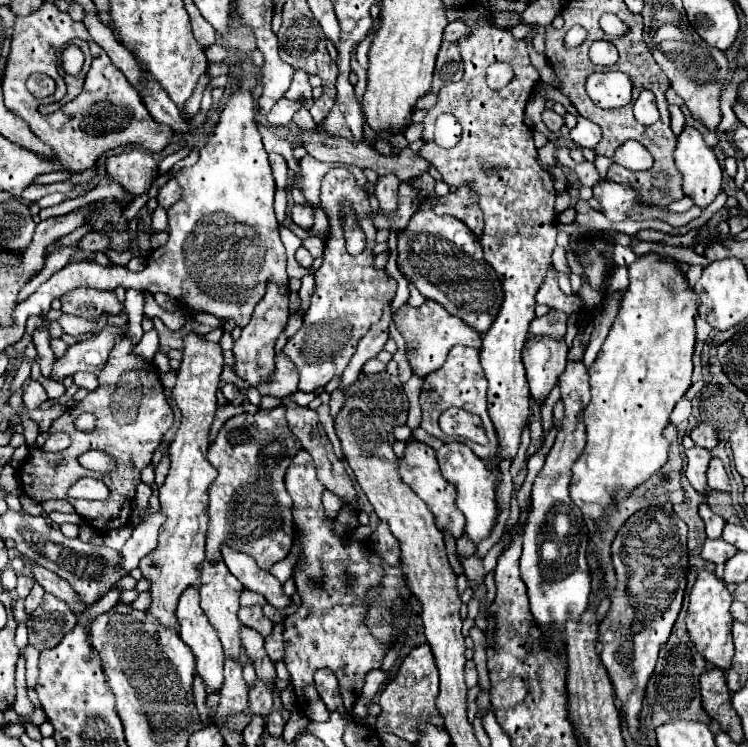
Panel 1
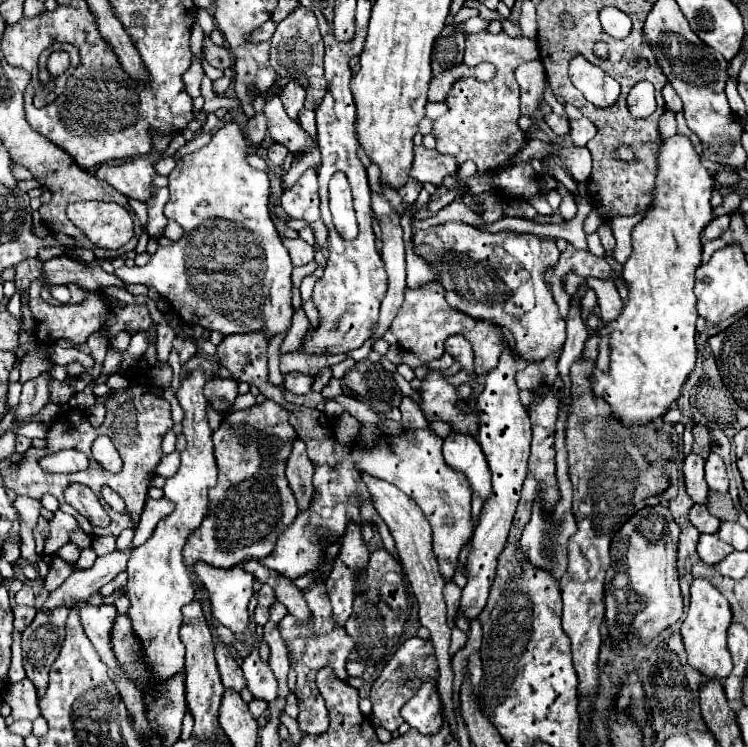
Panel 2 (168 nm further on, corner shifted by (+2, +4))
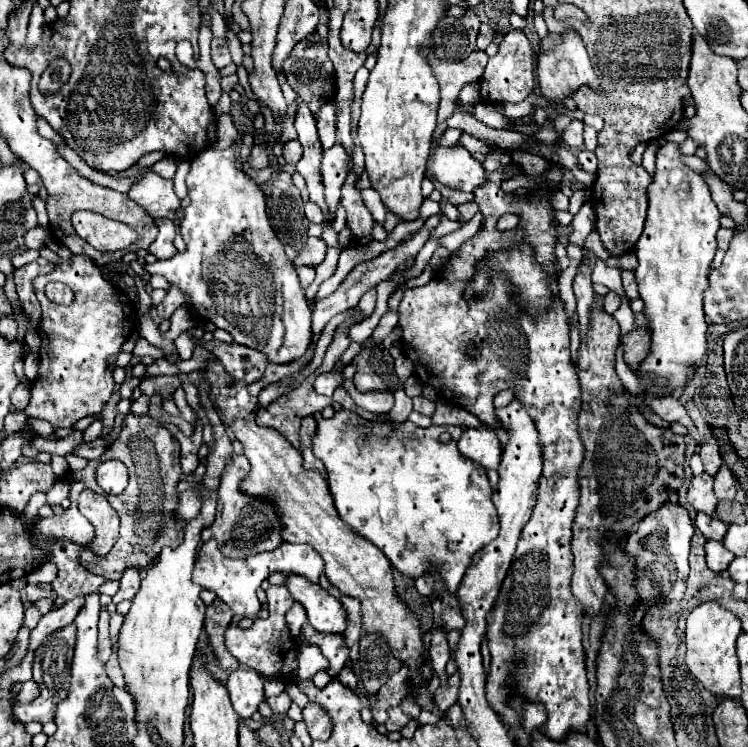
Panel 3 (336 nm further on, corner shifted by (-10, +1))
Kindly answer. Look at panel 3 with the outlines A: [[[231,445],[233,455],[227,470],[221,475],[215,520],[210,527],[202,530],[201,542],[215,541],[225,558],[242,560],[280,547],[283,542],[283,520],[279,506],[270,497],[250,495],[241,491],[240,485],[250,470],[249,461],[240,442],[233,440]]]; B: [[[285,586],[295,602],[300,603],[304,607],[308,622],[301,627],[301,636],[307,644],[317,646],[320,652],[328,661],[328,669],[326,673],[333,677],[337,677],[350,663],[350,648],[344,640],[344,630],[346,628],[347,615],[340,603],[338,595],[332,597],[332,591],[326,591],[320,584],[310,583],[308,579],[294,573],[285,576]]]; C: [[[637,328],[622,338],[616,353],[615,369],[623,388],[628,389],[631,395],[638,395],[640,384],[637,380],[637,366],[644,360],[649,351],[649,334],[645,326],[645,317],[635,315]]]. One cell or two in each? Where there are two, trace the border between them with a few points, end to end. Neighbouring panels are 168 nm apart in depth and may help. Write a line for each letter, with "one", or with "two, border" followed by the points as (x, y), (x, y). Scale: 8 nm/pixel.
A: one
B: two, border (308, 621), (316, 630), (342, 634)
C: two, border (622, 341), (624, 360), (636, 374)

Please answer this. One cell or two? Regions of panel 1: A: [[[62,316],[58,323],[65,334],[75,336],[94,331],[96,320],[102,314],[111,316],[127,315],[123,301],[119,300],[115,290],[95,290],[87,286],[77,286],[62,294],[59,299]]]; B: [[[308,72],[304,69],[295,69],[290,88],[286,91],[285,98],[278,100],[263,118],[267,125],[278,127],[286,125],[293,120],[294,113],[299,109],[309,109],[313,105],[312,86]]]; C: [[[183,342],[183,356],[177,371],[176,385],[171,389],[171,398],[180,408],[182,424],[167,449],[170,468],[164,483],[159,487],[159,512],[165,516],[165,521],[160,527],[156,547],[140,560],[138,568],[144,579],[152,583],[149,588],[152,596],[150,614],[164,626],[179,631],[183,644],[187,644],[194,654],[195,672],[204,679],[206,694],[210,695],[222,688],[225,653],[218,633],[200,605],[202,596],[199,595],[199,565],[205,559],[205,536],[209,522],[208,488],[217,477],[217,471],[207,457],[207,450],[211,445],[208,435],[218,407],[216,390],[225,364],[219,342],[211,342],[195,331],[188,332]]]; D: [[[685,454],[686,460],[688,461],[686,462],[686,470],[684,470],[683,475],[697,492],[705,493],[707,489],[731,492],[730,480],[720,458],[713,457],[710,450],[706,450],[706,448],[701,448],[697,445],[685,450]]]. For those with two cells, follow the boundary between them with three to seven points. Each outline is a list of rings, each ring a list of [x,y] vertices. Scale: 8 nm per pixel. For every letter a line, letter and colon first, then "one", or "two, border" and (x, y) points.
A: two, border (63, 313), (79, 317), (95, 321)
B: two, border (285, 97), (301, 100), (311, 99)
C: two, border (198, 589), (189, 586), (177, 600), (174, 614), (179, 630)
D: two, border (713, 457), (708, 462), (705, 472), (708, 488)

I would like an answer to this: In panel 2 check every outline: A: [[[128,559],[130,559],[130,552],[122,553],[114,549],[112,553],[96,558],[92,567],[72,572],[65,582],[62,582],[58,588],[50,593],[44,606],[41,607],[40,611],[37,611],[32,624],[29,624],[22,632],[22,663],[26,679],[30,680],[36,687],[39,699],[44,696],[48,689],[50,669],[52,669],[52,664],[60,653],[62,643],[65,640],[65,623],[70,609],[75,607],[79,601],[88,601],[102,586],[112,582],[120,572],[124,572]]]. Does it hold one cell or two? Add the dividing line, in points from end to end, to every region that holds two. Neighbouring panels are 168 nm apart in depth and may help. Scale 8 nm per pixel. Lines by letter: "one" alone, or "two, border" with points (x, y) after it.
A: two, border (69, 609), (61, 606), (53, 607), (49, 610), (40, 610)

